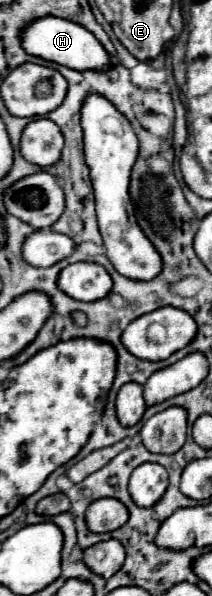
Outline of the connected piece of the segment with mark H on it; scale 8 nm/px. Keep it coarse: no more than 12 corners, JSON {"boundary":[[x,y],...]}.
{"boundary":[[40,17],[26,53],[70,69],[108,71],[110,55],[82,25]]}

